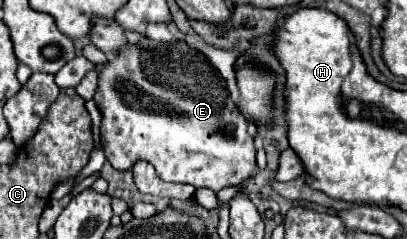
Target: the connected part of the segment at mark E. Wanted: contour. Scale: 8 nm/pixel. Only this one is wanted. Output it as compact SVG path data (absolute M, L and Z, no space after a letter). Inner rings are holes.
M140 37L136 45L122 47L112 61L100 67L94 101L102 113L102 151L108 163L118 171L132 169L136 161L148 161L154 165L156 175L162 181L188 183L196 189L206 187L214 193L224 187L238 187L252 177L252 169L256 167L256 149L254 139L248 133L248 121L230 99L226 81L218 69L182 39L156 43Z

